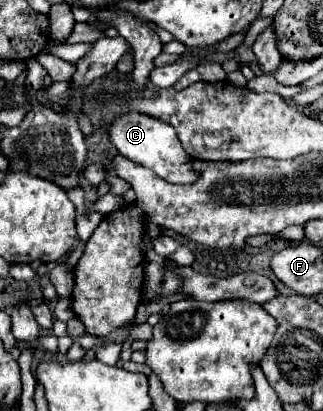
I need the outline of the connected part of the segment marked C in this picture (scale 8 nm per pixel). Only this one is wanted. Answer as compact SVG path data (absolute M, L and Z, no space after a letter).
M139 112L121 114L115 118L115 122L111 126L107 126L107 134L109 134L109 142L123 156L153 170L159 178L163 178L171 184L189 184L197 178L191 168L191 156L183 150L175 130L161 120L153 120L151 116L139 114Z

